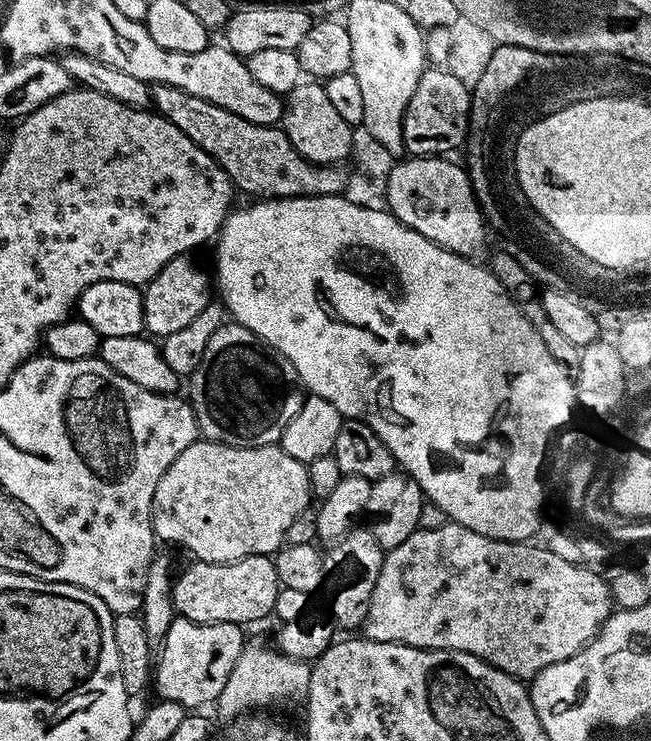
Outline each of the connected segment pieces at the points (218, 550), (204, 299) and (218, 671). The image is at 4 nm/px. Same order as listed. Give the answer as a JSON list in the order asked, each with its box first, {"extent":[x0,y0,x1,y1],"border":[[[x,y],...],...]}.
[{"extent":[152,438,314,564],"border":[[[207,438],[197,439],[178,458],[174,458],[174,466],[162,474],[162,482],[158,482],[158,490],[154,490],[154,502],[152,503],[152,529],[156,531],[157,541],[168,544],[177,544],[188,552],[193,552],[197,561],[205,564],[232,564],[247,556],[272,556],[284,544],[286,529],[294,523],[294,518],[302,514],[313,503],[314,497],[310,490],[310,478],[308,477],[308,465],[298,462],[298,458],[290,458],[290,454],[283,452],[276,444],[267,444],[261,448],[235,448],[229,444],[218,444]]]},{"extent":[142,254,210,338],"border":[[[185,254],[179,256],[178,258],[170,258],[170,262],[166,262],[166,266],[162,266],[162,270],[158,270],[158,274],[152,280],[148,281],[147,284],[143,285],[142,291],[144,294],[144,332],[147,333],[149,337],[152,338],[163,338],[174,334],[177,330],[182,330],[187,326],[193,318],[198,318],[198,314],[208,303],[210,303],[210,296],[208,296],[208,288],[210,292],[210,272],[203,268],[198,261],[195,260],[195,255]]]},{"extent":[154,615,246,710],"border":[[[177,615],[170,622],[154,660],[154,692],[160,700],[178,702],[186,710],[200,710],[203,704],[215,705],[246,646],[245,629],[230,622],[194,622]]]}]

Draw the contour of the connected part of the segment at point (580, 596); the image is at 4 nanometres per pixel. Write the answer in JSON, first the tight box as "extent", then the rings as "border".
{"extent":[362,523,614,682],"border":[[[447,523],[438,526],[438,530],[418,530],[402,542],[402,546],[394,546],[384,553],[382,574],[378,574],[378,586],[374,586],[374,598],[370,598],[370,610],[366,610],[366,618],[362,625],[362,636],[374,642],[394,642],[415,648],[433,648],[434,650],[458,650],[466,654],[474,654],[474,658],[484,660],[490,666],[515,676],[521,682],[531,681],[546,666],[554,666],[554,662],[566,662],[578,650],[582,650],[600,632],[600,627],[607,622],[614,611],[612,595],[608,589],[608,580],[600,577],[595,567],[583,563],[565,562],[550,554],[550,550],[542,550],[531,542],[514,540],[495,540],[486,534],[478,534],[461,524]]]}

